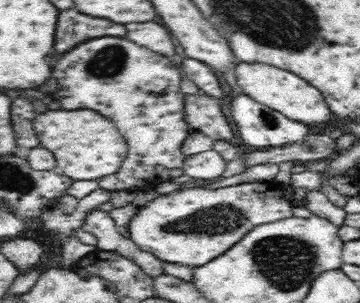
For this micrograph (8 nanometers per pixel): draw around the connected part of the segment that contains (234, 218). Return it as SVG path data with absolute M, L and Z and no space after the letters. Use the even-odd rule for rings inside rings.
M251 182L240 183L234 186L221 187L217 189L207 189L203 187L182 188L171 193L159 195L154 200L147 202L142 206L137 214L131 217L129 226L129 236L141 250L171 262L172 264L183 264L183 266L203 266L215 256L221 256L231 248L231 244L237 244L251 228L259 224L269 224L271 221L283 220L287 217L293 217L293 205L284 194L284 188L289 183L271 182ZM179 224L187 224L187 228L179 230Z

